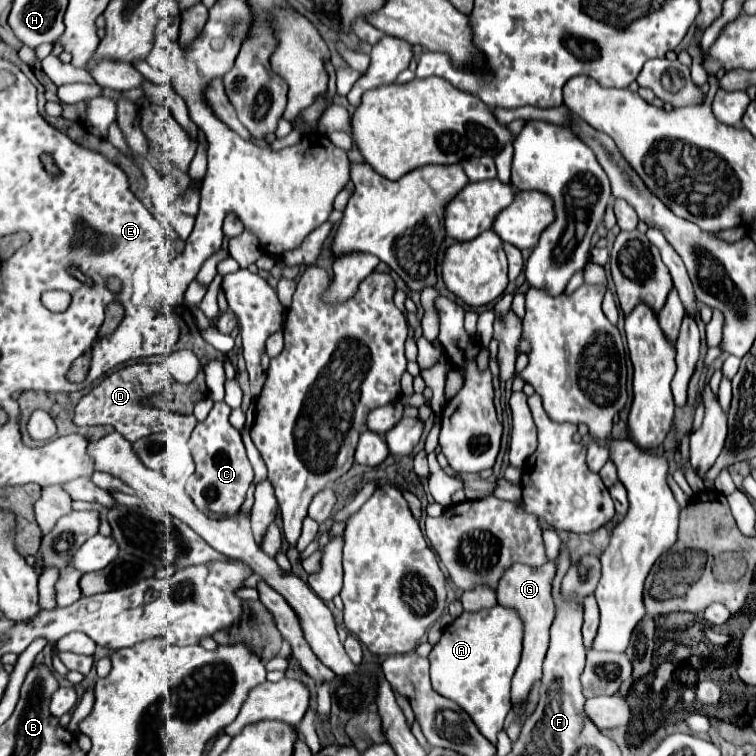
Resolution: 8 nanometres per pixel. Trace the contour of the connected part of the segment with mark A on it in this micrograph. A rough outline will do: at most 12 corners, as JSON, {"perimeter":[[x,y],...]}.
{"perimeter":[[463,612],[429,654],[433,688],[493,744],[523,620]]}

